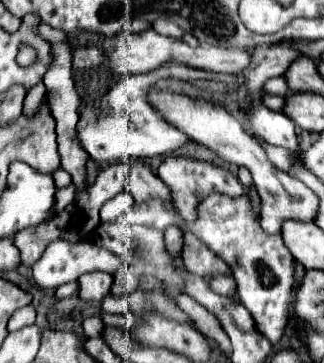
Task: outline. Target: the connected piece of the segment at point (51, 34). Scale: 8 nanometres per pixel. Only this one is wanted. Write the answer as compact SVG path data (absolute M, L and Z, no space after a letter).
M43 22L36 27L36 32L51 43L67 42L68 40L68 36L63 31L54 29Z

